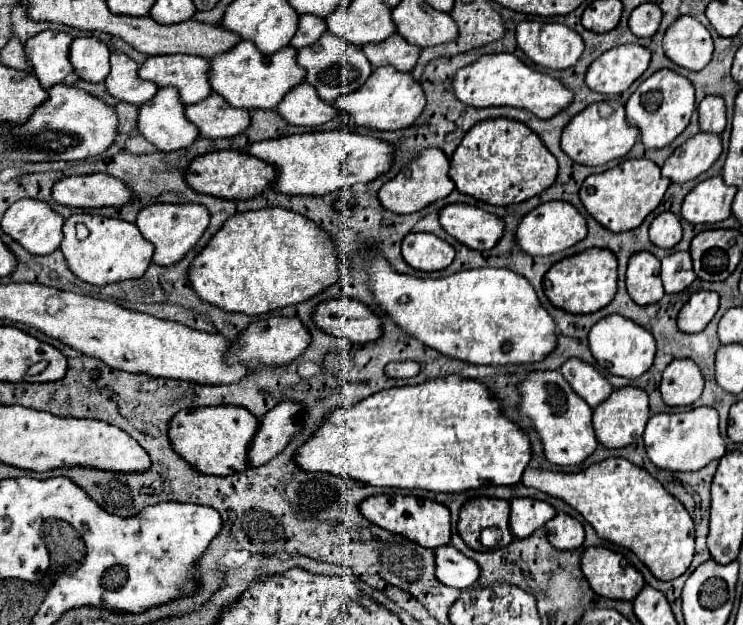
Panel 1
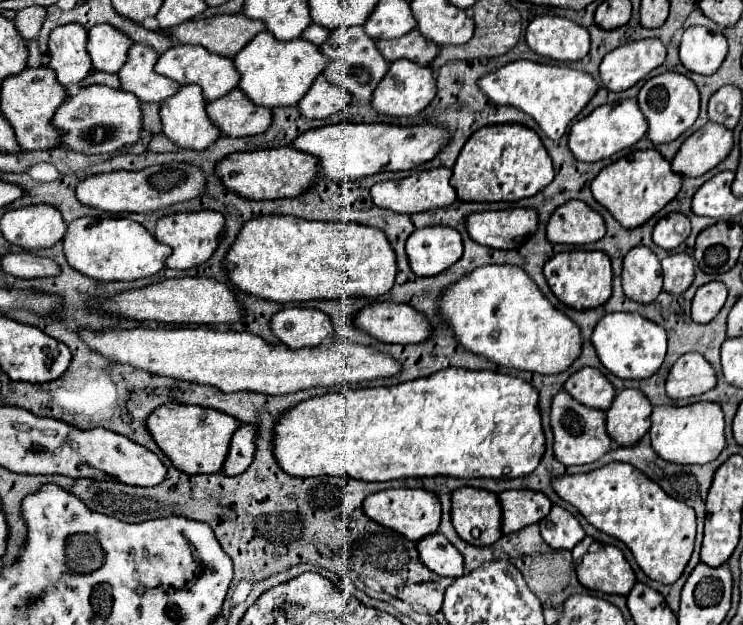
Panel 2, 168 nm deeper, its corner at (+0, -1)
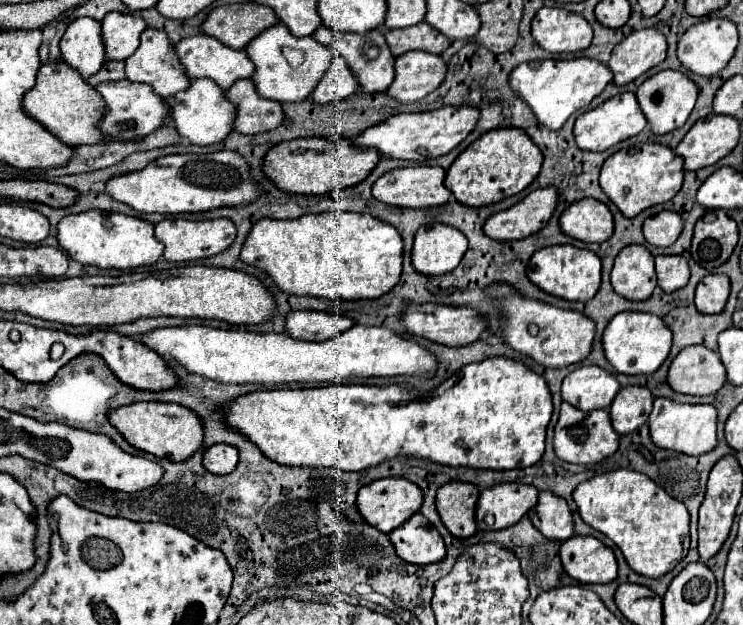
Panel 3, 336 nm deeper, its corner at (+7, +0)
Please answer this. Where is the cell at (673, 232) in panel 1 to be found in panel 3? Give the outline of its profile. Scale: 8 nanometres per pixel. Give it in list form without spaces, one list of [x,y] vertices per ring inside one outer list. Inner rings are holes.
[[[663,210],[653,218],[647,218],[643,224],[643,236],[649,244],[653,246],[671,246],[683,228],[683,220],[677,212],[671,210]]]

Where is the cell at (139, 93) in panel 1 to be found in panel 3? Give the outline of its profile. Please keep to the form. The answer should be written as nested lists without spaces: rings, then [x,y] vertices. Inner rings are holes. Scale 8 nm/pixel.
[[[147,28],[143,34],[141,34],[141,44],[139,48],[135,50],[133,56],[129,56],[125,60],[125,74],[127,74],[127,80],[129,82],[143,82],[143,84],[149,84],[153,88],[153,92],[161,98],[171,98],[173,94],[185,90],[189,86],[189,78],[185,78],[183,74],[183,68],[177,60],[177,54],[173,52],[173,44],[169,42],[167,34],[161,32],[161,30],[153,30],[153,28]]]

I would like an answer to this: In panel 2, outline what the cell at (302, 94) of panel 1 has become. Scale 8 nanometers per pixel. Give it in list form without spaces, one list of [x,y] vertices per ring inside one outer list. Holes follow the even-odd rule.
[[[318,77],[310,91],[300,99],[300,113],[308,119],[326,119],[346,107],[350,93],[338,85],[332,85],[326,77]]]

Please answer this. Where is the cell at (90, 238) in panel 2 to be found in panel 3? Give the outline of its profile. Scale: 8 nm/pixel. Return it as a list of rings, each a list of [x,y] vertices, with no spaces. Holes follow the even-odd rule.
[[[101,210],[65,216],[59,222],[57,240],[71,260],[83,266],[97,266],[105,270],[133,270],[141,266],[151,266],[163,254],[163,244],[157,242],[157,238],[153,236],[153,224],[141,218],[109,214]]]

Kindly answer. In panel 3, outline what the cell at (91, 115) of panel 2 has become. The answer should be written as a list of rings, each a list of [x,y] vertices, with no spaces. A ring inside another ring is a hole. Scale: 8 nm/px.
[[[127,80],[101,82],[95,86],[95,90],[101,94],[105,102],[105,114],[97,128],[101,130],[101,134],[105,134],[107,140],[133,140],[135,136],[145,138],[147,134],[163,126],[163,118],[169,112],[165,100],[153,94],[147,84],[133,84]]]

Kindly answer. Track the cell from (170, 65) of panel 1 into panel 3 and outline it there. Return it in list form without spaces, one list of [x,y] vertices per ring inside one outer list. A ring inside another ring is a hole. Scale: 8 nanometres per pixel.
[[[205,34],[183,38],[173,48],[175,48],[175,54],[179,56],[179,62],[189,78],[211,78],[213,82],[217,82],[217,86],[221,86],[221,90],[229,90],[229,86],[233,86],[241,78],[249,78],[255,68],[243,50],[233,50]]]

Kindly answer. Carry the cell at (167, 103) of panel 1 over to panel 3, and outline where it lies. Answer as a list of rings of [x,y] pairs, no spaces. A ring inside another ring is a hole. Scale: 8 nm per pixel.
[[[209,78],[191,80],[189,90],[177,92],[171,100],[171,118],[181,138],[187,138],[189,144],[209,146],[221,142],[229,132],[235,118],[233,104],[225,98],[225,92]]]

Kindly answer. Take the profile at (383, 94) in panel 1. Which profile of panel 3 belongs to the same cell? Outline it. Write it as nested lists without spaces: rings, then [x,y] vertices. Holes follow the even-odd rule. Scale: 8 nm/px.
[[[405,52],[395,58],[395,80],[385,94],[401,104],[413,104],[433,92],[445,78],[445,62],[429,52]]]

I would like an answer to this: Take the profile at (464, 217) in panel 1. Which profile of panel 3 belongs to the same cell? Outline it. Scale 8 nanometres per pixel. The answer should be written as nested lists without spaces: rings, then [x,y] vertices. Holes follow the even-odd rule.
[[[555,188],[535,190],[521,202],[513,204],[511,208],[487,218],[483,230],[485,234],[489,234],[489,238],[497,238],[501,242],[521,240],[541,230],[549,222],[555,206],[557,206]]]

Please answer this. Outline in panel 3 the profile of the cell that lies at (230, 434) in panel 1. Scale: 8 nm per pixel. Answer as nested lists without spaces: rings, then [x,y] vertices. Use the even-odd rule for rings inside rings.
[[[135,402],[129,406],[121,406],[119,410],[109,412],[109,420],[125,436],[127,442],[159,458],[181,462],[203,450],[205,430],[201,426],[201,420],[191,414],[189,408],[171,402]]]

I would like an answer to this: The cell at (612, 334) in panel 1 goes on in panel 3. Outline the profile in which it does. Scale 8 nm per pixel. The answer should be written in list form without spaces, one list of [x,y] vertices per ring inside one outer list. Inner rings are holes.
[[[619,312],[603,330],[603,352],[609,364],[619,374],[653,374],[669,354],[671,330],[655,314],[643,312]]]

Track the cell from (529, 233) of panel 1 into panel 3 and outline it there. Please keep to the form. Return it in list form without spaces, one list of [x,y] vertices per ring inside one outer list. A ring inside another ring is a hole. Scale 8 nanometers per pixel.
[[[583,198],[567,206],[559,226],[563,234],[581,242],[605,242],[613,234],[613,216],[603,202]]]

